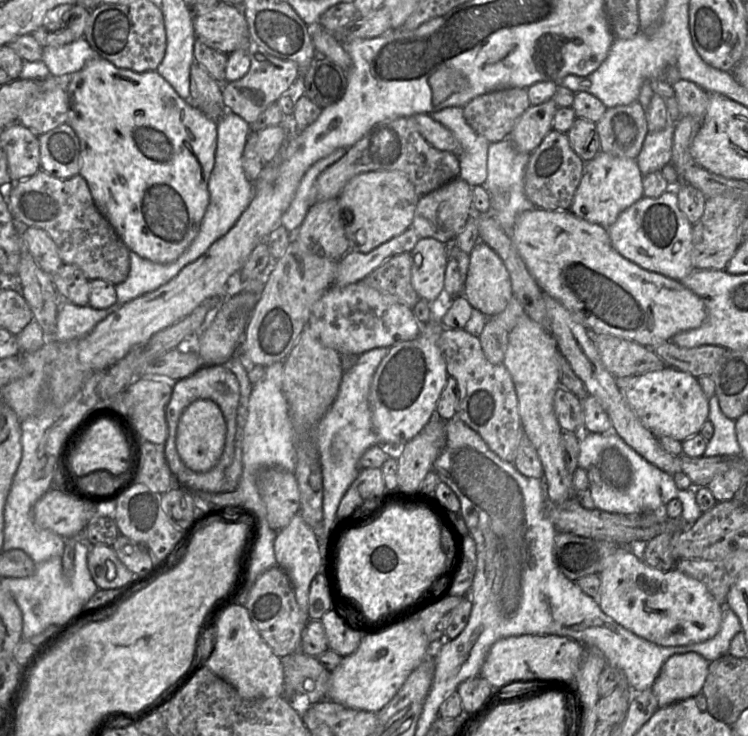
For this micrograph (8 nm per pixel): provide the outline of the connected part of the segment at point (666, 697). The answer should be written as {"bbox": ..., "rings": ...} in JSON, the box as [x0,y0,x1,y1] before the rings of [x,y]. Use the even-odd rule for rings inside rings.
{"bbox":[651,652,709,708],"rings":[[[694,652],[671,656],[651,687],[659,708],[697,696],[702,691],[709,665],[709,661]]]}

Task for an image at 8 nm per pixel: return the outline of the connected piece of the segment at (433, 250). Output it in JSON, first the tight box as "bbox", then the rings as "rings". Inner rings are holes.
{"bbox":[410,238,447,320],"rings":[[[419,238],[414,248],[410,251],[411,283],[420,298],[433,305],[433,316],[437,315],[440,320],[440,310],[443,308],[444,277],[447,266],[445,245],[434,238]]]}

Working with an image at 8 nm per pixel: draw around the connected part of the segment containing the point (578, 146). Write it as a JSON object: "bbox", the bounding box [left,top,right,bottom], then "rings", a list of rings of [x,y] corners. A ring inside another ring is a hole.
{"bbox":[567,117,600,163],"rings":[[[576,117],[567,136],[571,148],[585,163],[593,159],[600,151],[596,124],[590,120]]]}

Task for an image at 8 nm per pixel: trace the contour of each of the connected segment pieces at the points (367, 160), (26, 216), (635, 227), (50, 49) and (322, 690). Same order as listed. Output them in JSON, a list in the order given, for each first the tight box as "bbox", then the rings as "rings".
[{"bbox":[316,117,460,200],"rings":[[[396,117],[373,126],[339,160],[318,176],[316,200],[337,198],[349,180],[369,171],[401,172],[408,177],[416,193],[422,196],[457,178],[460,161],[457,155],[430,145],[418,131],[412,117]]]},{"bbox":[6,169,130,285],"rings":[[[40,169],[33,176],[15,182],[11,188],[6,189],[6,200],[17,222],[46,231],[55,242],[63,263],[78,266],[89,281],[102,279],[117,285],[127,278],[130,271],[129,249],[96,208],[88,184],[80,174],[60,179]]]},{"bbox":[606,190,694,281],"rings":[[[667,190],[657,198],[642,197],[622,211],[614,224],[606,228],[613,248],[624,258],[648,271],[681,281],[694,267],[691,261],[693,225],[678,206],[676,191]]]},{"bbox":[42,37,96,77],"rings":[[[84,37],[62,46],[45,46],[42,53],[42,61],[53,77],[71,76],[96,57]]]},{"bbox":[282,649,330,703],"rings":[[[300,649],[282,659],[284,670],[284,695],[287,699],[294,693],[306,696],[311,703],[327,698],[330,672],[316,657]]]}]

